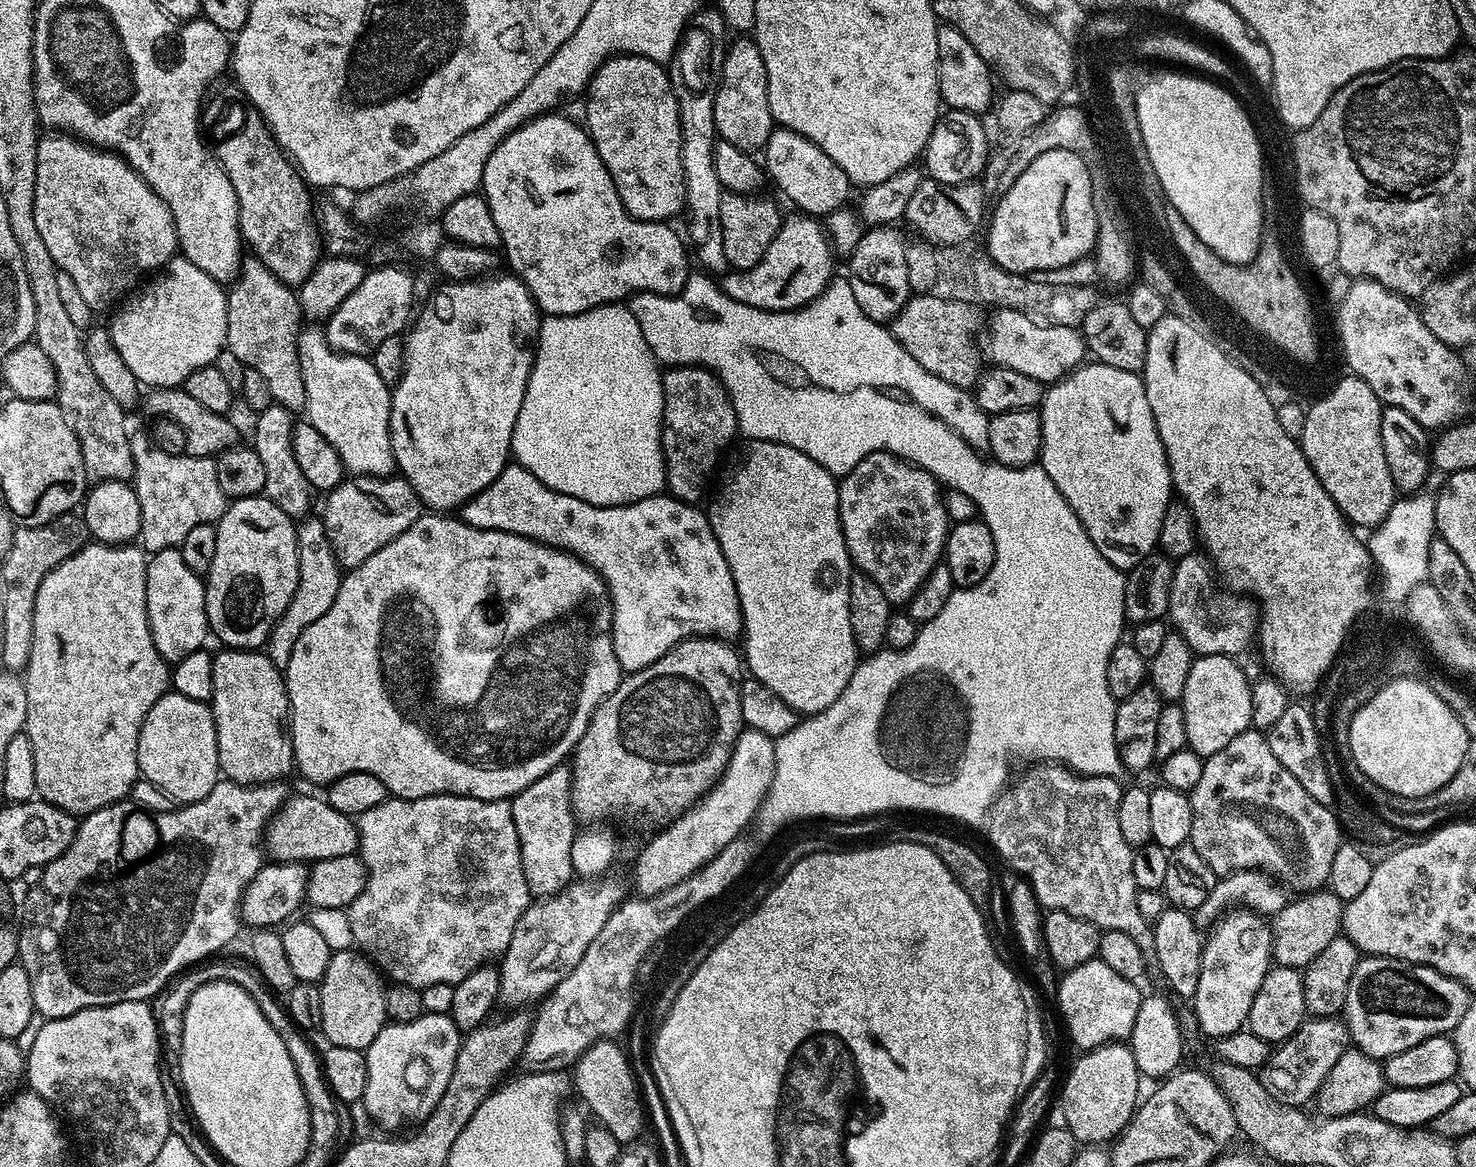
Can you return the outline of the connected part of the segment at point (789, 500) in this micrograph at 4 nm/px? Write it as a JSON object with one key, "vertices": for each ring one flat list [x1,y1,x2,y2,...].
{"vertices":[[748,440,745,445,736,469,725,478,724,485,721,486,720,493,712,504,712,509,707,509,706,512,708,522,712,525,712,533,718,538,718,546,730,566,730,574,734,578,734,586,740,599,742,641,744,640,742,660,747,671,749,668,750,676,769,688,796,714,804,718,817,716,818,713,826,711,843,694,858,663,856,639,850,626,850,606,848,605,850,561,840,525,838,480,821,464,814,462,814,458,802,454,802,450,794,450,794,446,789,444,773,440]]}

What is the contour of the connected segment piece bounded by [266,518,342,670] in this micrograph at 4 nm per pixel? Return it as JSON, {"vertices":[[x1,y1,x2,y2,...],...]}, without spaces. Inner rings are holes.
{"vertices":[[304,518,296,524,296,541,298,542,298,586,282,614,277,618,276,624,268,635,266,654,278,669,287,669,290,654,294,654,294,642,310,626,316,622,326,610,334,604,338,596,338,586,342,579,342,565,337,560,330,538,326,534,323,519]]}

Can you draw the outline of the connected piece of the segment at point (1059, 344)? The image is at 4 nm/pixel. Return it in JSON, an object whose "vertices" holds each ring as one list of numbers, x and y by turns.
{"vertices":[[1001,307,992,316,992,325,988,328,988,348,986,344,986,356,992,359,991,363,997,368,1009,368,1018,370,1018,374,1026,374,1030,378,1039,380,1047,386,1067,375,1073,368,1085,363,1086,345,1083,335,1076,328,1067,328,1057,324,1045,324,1033,317,1015,312,1006,307]]}

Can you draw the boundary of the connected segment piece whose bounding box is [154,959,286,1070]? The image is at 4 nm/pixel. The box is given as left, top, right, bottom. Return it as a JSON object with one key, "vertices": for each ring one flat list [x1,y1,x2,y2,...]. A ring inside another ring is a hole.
{"vertices":[[216,960,204,962,201,968,189,967,187,970,181,971,163,989,162,995,159,997,160,1005,155,1005,156,1027,160,1029,160,1038,162,1041,162,1060,165,1065,168,1064,172,1070,179,1069,180,1066,180,1047,182,1046,182,1030,184,1029,184,1015,186,1014,186,1006,188,999,194,994,194,990,198,990,198,986,208,984,212,980,229,980,235,984,240,984,253,998,254,1002,258,1002,258,1006,262,1010,262,1014,270,1022,270,1026,274,1026,274,1030,280,1029,280,1024,276,1024,276,1012,285,1012,286,1008,283,1003,274,995,271,988,260,979,259,972,253,970,247,963,235,964,232,960]]}

